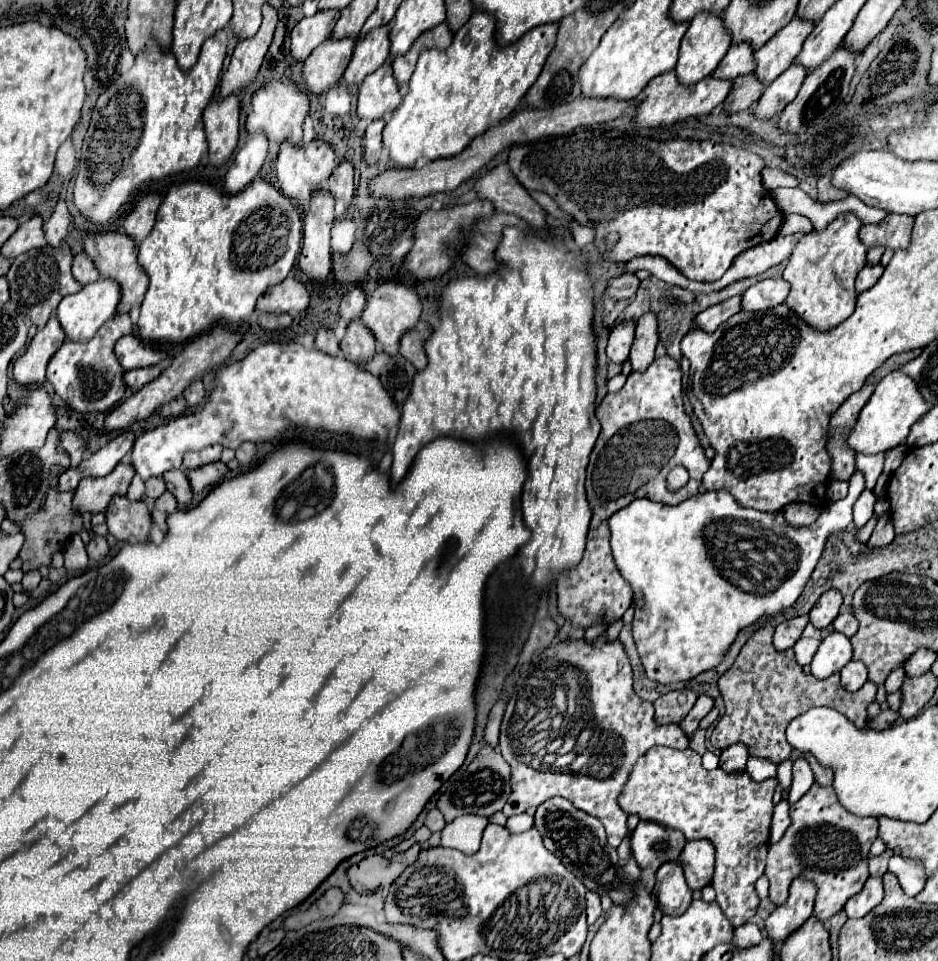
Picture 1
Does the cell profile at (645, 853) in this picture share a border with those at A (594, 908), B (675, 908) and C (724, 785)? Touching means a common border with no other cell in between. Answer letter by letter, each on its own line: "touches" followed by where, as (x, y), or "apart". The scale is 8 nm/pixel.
A: apart
B: touches (666, 862)
C: touches (666, 826)

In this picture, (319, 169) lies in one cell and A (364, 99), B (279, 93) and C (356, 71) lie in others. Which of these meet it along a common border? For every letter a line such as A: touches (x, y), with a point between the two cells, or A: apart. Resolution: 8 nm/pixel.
A: apart
B: touches (280, 146)
C: apart

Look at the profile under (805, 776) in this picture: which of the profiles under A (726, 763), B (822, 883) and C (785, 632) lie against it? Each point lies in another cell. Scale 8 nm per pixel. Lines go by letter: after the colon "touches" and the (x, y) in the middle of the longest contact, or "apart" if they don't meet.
A: apart
B: touches (803, 794)
C: apart

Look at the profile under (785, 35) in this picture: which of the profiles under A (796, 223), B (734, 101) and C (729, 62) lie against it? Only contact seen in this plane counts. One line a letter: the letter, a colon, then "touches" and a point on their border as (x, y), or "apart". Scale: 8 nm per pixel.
A: apart
B: touches (758, 80)
C: touches (753, 62)

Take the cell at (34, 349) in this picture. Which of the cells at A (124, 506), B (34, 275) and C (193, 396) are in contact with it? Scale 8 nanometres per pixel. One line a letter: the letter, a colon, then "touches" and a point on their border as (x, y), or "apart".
A: apart
B: touches (46, 322)
C: apart

